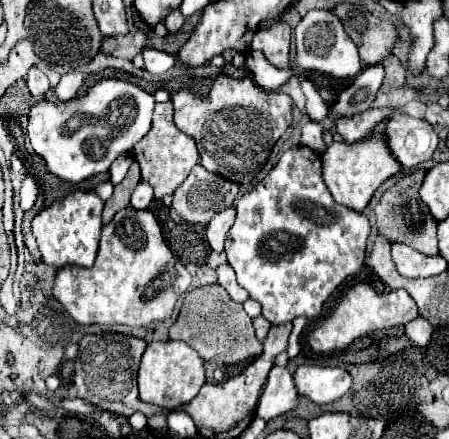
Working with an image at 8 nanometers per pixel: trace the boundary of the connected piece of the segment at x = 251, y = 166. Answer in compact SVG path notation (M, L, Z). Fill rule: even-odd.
M218 75L208 99L190 99L188 89L170 97L174 105L174 123L198 143L200 165L238 185L250 185L264 167L272 145L292 123L292 99L286 93L262 93L252 79L236 81Z

